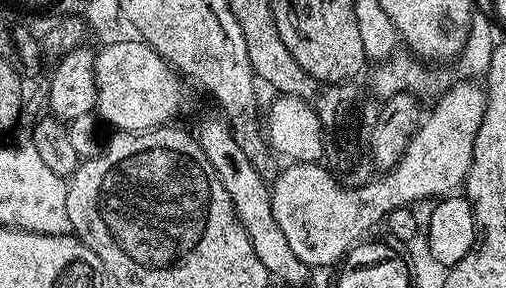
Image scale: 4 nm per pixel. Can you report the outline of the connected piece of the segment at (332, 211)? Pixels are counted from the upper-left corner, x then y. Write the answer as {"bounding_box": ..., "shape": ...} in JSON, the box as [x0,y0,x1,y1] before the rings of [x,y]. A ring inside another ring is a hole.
{"bounding_box":[270,82,487,268],"shape":[[[461,82],[465,83],[453,84],[440,97],[435,112],[420,122],[418,131],[409,141],[398,165],[372,178],[371,182],[364,183],[361,187],[344,187],[342,183],[336,181],[326,166],[319,163],[292,162],[287,165],[291,167],[284,166],[280,170],[279,176],[270,184],[273,217],[277,217],[277,225],[285,232],[293,253],[297,253],[297,257],[307,268],[331,266],[334,268],[347,252],[366,236],[363,234],[370,227],[375,227],[378,223],[380,226],[394,210],[399,207],[411,207],[422,199],[434,200],[436,197],[446,197],[458,192],[466,184],[473,157],[473,145],[477,141],[477,129],[481,129],[481,121],[487,108],[487,93],[480,84],[479,87],[475,84],[478,82]]]}

